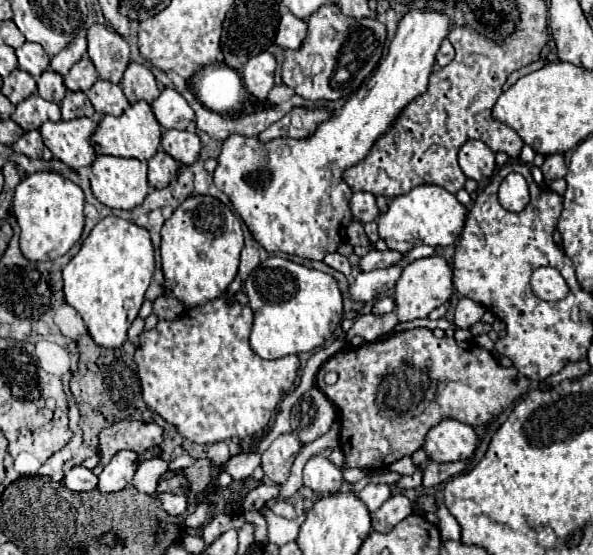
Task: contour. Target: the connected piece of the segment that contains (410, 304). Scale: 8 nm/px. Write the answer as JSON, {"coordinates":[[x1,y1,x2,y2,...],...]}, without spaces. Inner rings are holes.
{"coordinates":[[429,256,415,260,403,268,399,282,395,284,395,312,399,322,411,322,415,318,427,318,431,310,445,304,453,294,453,272,441,256]]}

